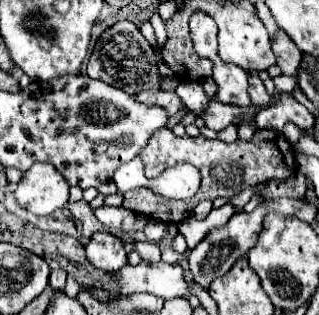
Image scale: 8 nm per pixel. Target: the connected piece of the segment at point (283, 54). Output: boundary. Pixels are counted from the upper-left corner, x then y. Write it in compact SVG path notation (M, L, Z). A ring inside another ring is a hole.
M278 32L272 42L272 48L276 54L276 64L282 68L282 74L296 78L302 62L302 52L296 48L296 44L290 42L290 38L284 32Z

